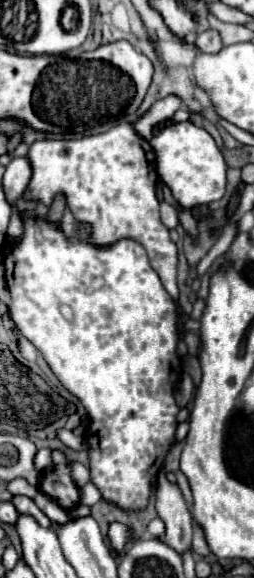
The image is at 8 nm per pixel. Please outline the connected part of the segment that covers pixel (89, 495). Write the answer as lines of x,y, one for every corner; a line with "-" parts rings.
91,482
81,488
81,502
83,502
83,504
93,506
93,504
97,504
99,500
101,500
101,494
99,494
99,490
97,490

